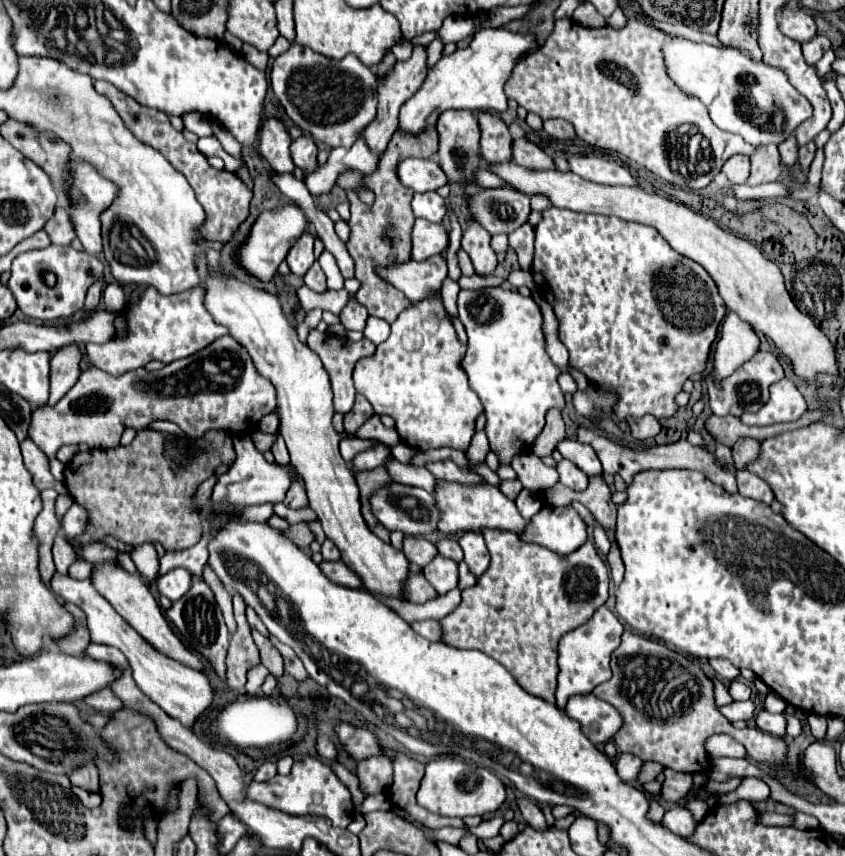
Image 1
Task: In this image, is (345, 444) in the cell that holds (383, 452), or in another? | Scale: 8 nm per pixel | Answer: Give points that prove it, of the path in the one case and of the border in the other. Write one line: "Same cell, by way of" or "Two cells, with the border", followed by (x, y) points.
Two cells, with the border (350, 464), (361, 451), (372, 448), (379, 441)

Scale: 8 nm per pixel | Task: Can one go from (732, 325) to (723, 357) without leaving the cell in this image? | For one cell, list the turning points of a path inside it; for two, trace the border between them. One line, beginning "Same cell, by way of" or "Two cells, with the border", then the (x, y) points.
Same cell, by way of (734, 341)

